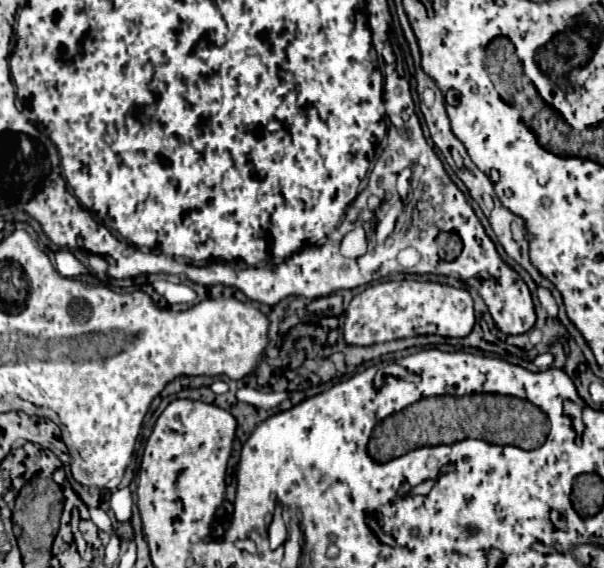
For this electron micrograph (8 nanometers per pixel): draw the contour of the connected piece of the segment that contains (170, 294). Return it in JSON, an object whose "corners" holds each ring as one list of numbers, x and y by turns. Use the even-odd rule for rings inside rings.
{"corners":[[157,280,155,290,165,296,165,300,169,304,183,304,183,302,193,302,197,298,195,290,187,284,173,284,173,282,165,282,165,280]]}

